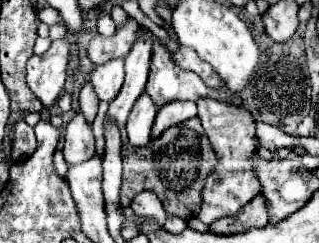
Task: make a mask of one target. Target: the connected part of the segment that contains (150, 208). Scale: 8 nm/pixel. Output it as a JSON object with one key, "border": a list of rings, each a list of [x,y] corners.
{"border":[[[143,191],[135,197],[135,203],[131,205],[131,209],[135,211],[135,215],[139,215],[141,219],[157,219],[159,225],[165,223],[167,215],[163,205],[159,203],[159,199],[155,199],[155,193],[152,191]]]}

